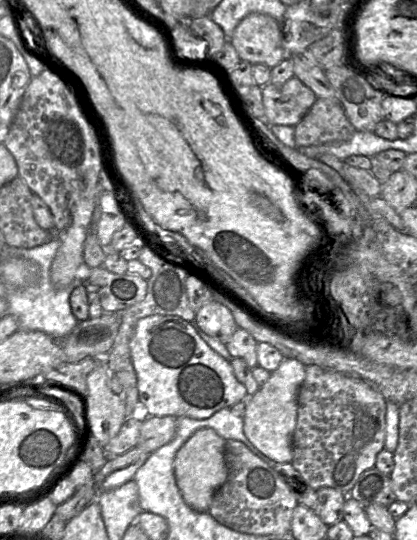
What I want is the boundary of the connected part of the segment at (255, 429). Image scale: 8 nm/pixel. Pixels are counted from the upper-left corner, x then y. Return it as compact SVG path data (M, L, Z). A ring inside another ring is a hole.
M284 358L278 368L271 372L268 381L249 397L243 414L243 431L248 440L264 455L277 463L291 463L293 459L293 434L297 419L297 395L305 379L305 366L292 358Z

